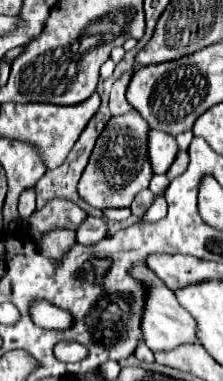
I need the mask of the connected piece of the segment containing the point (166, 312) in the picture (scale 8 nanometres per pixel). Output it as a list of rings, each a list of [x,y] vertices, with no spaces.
[[[135,264],[129,274],[139,280],[145,290],[147,290],[147,298],[145,298],[145,306],[143,306],[143,316],[141,316],[141,330],[143,330],[143,340],[145,344],[157,352],[157,350],[169,350],[175,348],[177,344],[183,342],[197,342],[197,338],[193,336],[193,320],[189,316],[189,312],[185,312],[179,304],[177,298],[173,296],[173,292],[165,286],[165,282],[161,278],[157,278],[157,274],[153,270],[149,270],[143,264]]]

